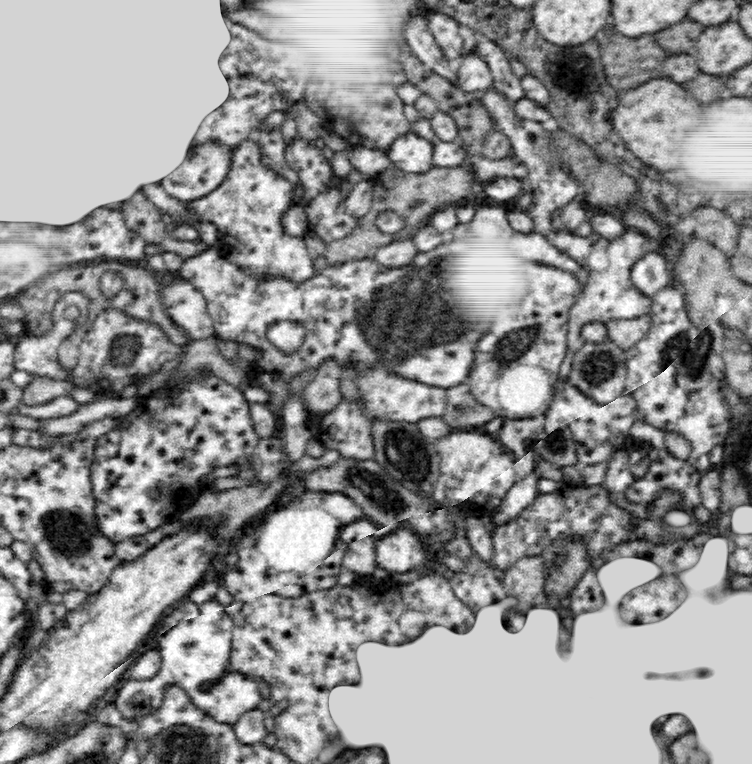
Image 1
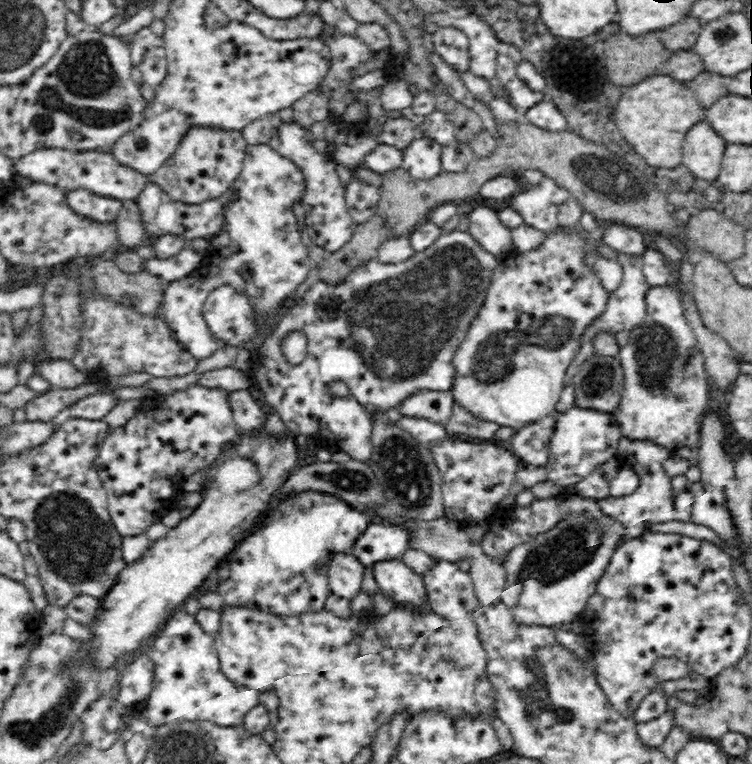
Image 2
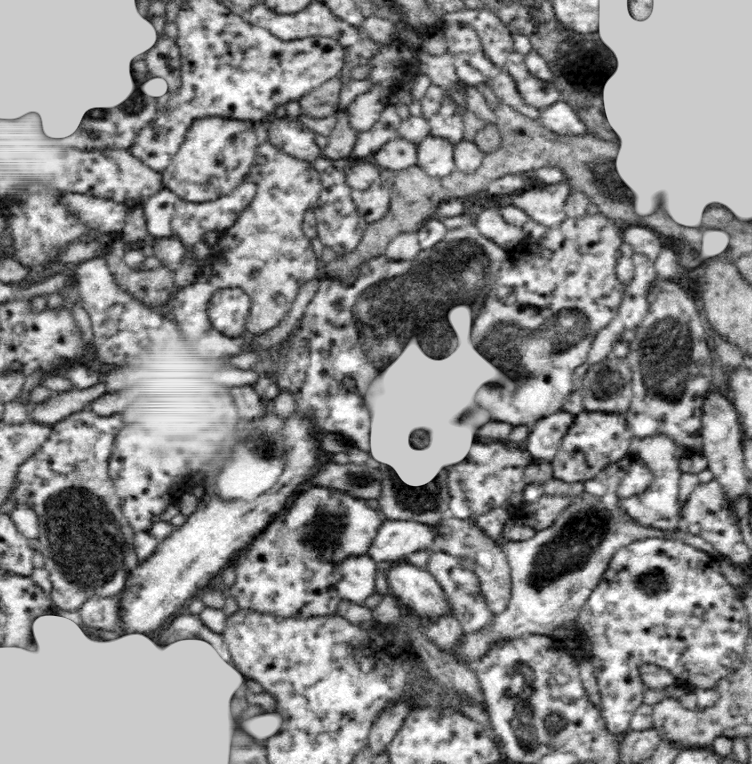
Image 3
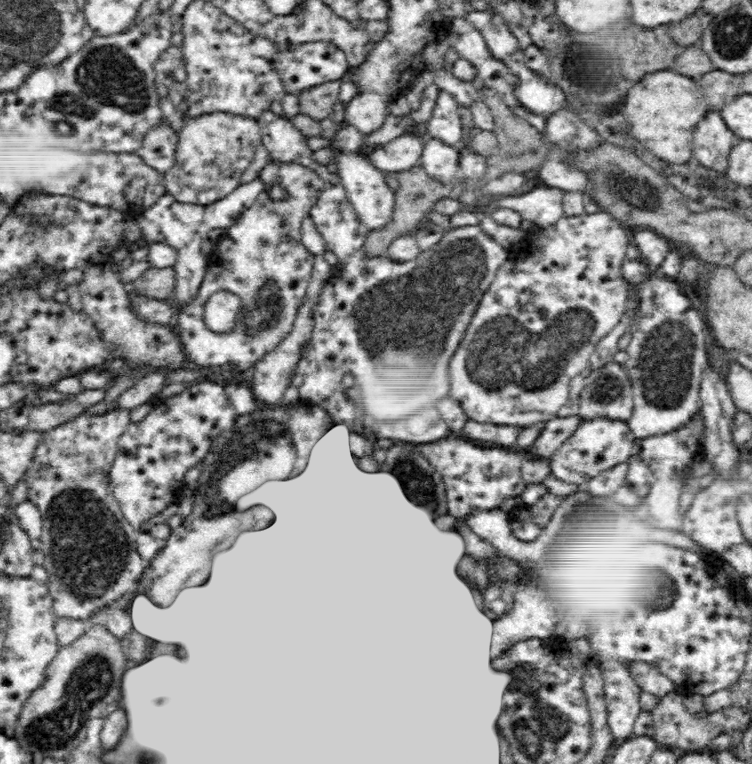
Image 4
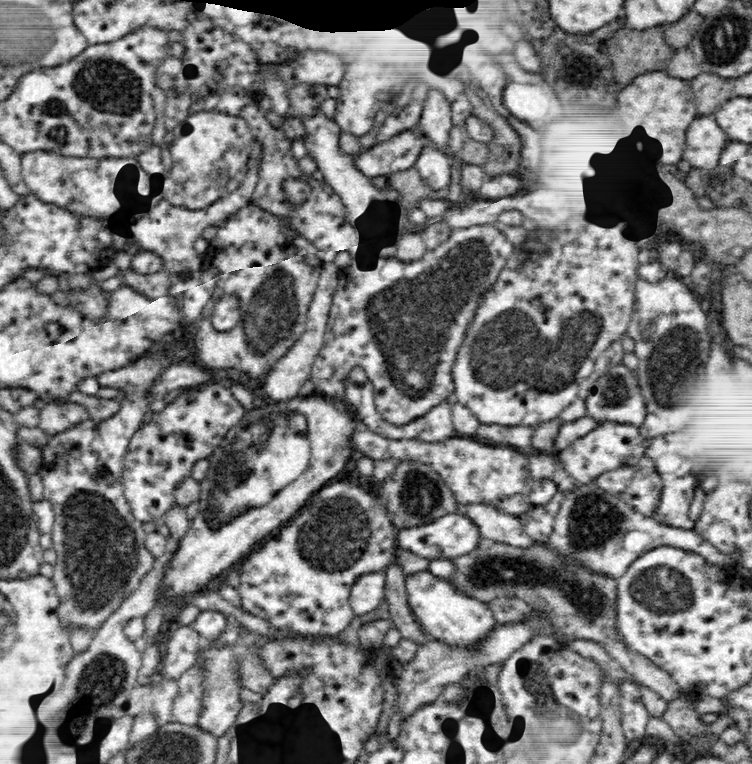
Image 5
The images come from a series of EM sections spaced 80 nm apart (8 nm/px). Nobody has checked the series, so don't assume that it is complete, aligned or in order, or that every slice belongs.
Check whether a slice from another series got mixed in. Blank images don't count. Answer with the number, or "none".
none

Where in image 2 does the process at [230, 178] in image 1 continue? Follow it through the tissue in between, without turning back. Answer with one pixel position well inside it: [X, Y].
[260, 252]

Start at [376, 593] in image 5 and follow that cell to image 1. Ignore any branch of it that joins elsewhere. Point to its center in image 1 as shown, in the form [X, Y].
[361, 558]

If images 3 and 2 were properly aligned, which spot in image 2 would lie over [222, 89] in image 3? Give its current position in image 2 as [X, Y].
[213, 93]

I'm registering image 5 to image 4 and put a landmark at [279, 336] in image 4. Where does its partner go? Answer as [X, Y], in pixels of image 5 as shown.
[288, 334]

